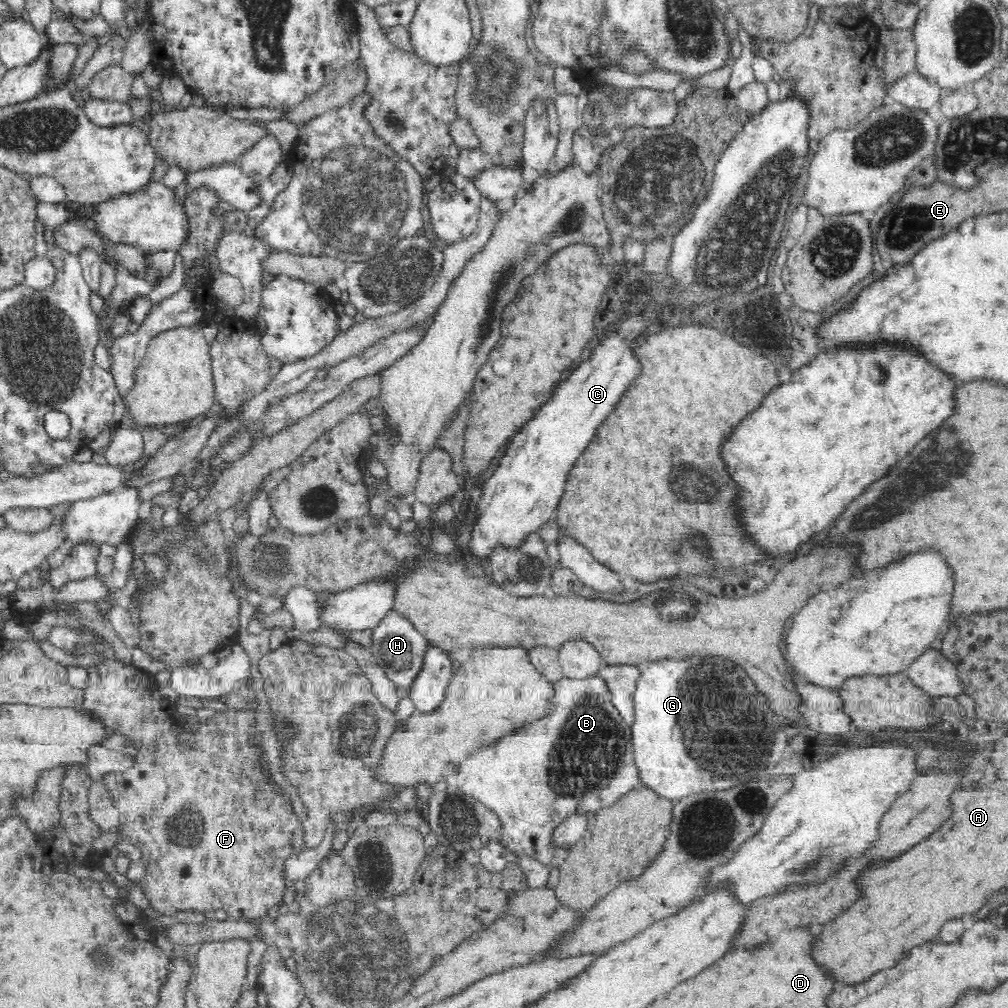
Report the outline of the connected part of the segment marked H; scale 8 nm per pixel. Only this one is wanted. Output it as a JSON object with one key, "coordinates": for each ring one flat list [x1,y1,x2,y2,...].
{"coordinates":[[390,609,373,628,371,637,372,644,369,649,376,657,381,669,386,673,387,678,397,685,399,692,408,694,412,681,423,663,423,654,428,641,408,618,394,609]]}

